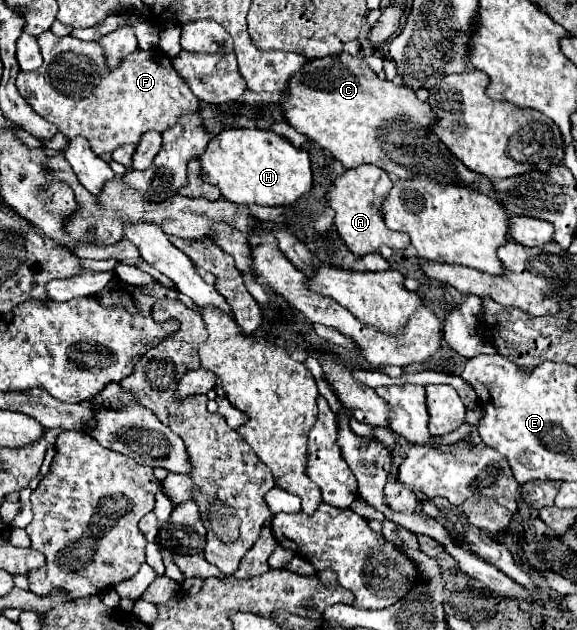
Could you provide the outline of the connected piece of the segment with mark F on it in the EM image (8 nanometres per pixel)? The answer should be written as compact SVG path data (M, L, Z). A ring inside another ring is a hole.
M43 31L37 37L37 41L41 47L43 65L41 69L31 73L23 73L23 71L19 73L17 77L19 93L25 97L25 101L29 101L29 105L43 119L53 123L69 139L77 135L89 137L93 151L97 155L111 153L117 147L123 147L127 143L137 143L141 135L151 129L165 131L173 127L183 115L195 113L199 109L199 99L193 97L193 91L189 89L187 81L173 69L171 59L161 49L149 49L149 51L137 49L125 59L125 65L121 65L121 69L115 69L113 73L105 73L99 43L85 43L71 35L55 37L51 31Z

